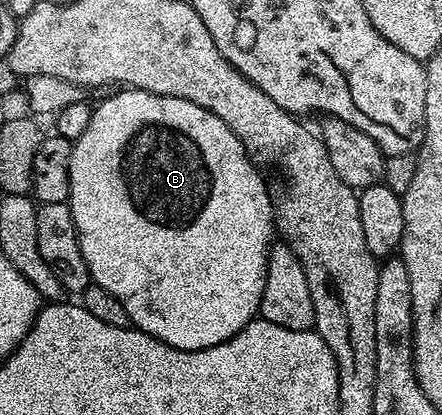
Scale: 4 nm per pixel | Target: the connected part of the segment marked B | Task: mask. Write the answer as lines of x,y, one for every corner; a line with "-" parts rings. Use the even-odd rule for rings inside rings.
120,88
117,91
100,107
97,105
93,109
90,124
86,124
86,132
82,132
82,136
76,139
70,156
70,196
67,203
72,208
82,256
88,265
92,282
106,288
106,292
110,292
110,296
114,296
114,300
126,308
129,323
135,329
179,350
214,348
214,344
222,344
246,328
246,324
253,321
260,312
262,292
266,288
268,248
274,241
274,219
268,183
242,148
238,136
234,136
234,132
230,132
230,128
226,128
226,124
222,124
214,112
206,112
198,108
198,104
190,104
190,100
174,96
151,94
135,88

